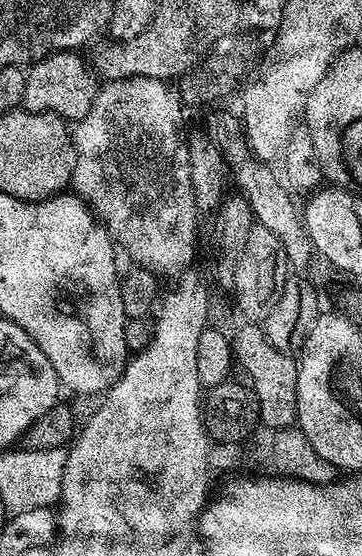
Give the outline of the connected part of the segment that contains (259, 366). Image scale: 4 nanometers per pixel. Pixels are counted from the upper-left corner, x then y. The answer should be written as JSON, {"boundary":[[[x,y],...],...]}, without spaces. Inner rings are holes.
{"boundary":[[[245,323],[245,326],[231,337],[233,346],[233,355],[239,369],[242,369],[249,378],[248,384],[251,386],[253,394],[257,396],[259,403],[259,411],[261,412],[260,424],[266,425],[269,431],[278,429],[288,429],[296,426],[297,423],[297,366],[298,362],[294,360],[290,354],[279,351],[275,347],[271,347],[271,343],[267,339],[264,328],[257,323]]]}

